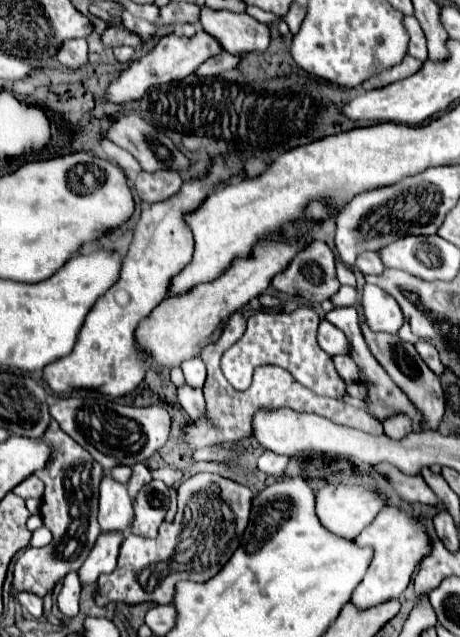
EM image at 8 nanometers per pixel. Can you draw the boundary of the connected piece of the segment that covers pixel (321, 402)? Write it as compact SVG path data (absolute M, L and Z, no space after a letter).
M232 313L224 325L224 331L220 335L220 339L216 343L210 343L202 349L200 357L208 369L208 377L206 377L206 383L204 383L204 397L206 397L206 417L200 419L200 421L194 421L194 423L188 423L182 427L182 439L184 443L188 445L188 451L196 451L192 455L194 461L208 461L208 463L222 463L222 461L232 461L232 459L238 459L238 455L242 455L242 449L226 449L226 447L214 447L212 443L220 443L220 441L238 441L238 439L250 439L252 437L252 417L258 409L292 409L296 413L316 413L316 415L322 415L326 419L330 419L332 423L338 423L338 425L346 425L346 427L354 427L354 429L360 429L364 433L370 433L370 435L382 435L384 429L382 425L370 417L364 409L358 409L358 407L352 407L352 405L344 405L336 399L330 399L330 397L320 397L320 395L314 395L312 391L308 391L306 387L302 387L286 369L280 369L280 367L274 367L274 365L264 365L264 367L258 367L254 371L254 383L248 391L234 391L234 387L230 387L230 383L226 381L226 377L222 375L222 369L220 369L220 357L222 353L232 347L240 337L242 333L246 331L246 319L242 317L242 313Z

